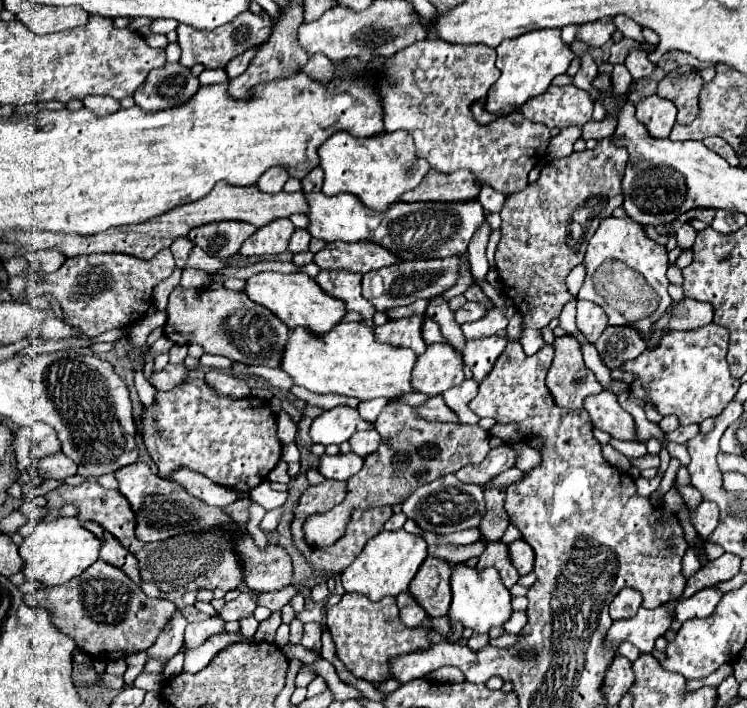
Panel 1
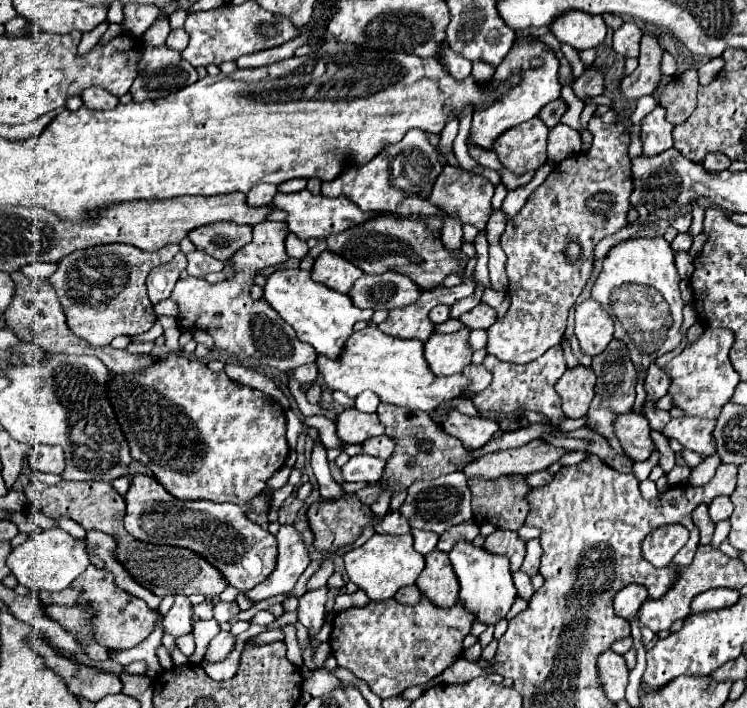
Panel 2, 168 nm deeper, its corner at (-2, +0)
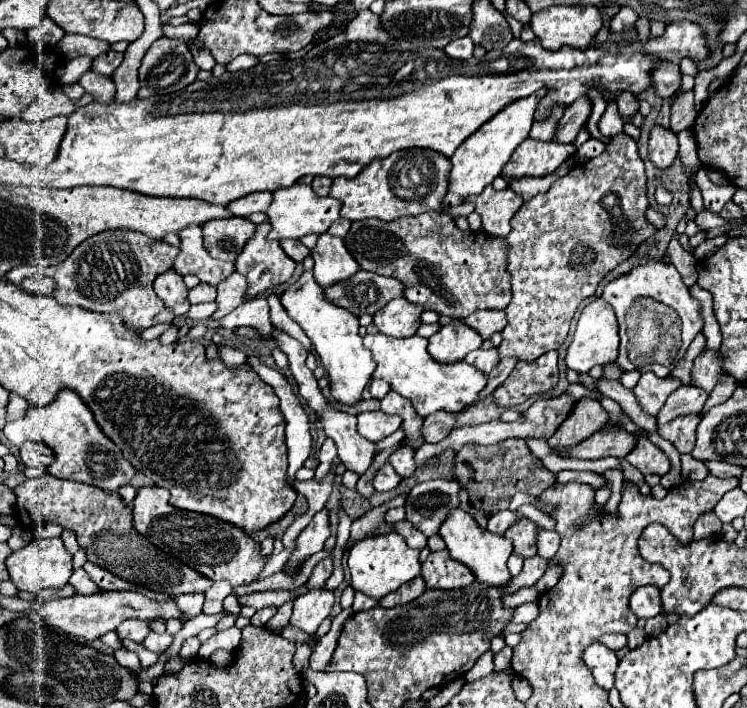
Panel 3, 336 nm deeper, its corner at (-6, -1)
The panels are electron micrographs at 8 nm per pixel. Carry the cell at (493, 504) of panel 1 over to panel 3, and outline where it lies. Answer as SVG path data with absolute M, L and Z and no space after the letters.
M507 439L497 445L481 447L481 445L467 445L455 457L455 477L469 493L469 503L475 509L485 511L489 517L509 509L511 497L519 491L539 497L543 489L555 483L555 473L545 469L545 465L529 451L523 439Z

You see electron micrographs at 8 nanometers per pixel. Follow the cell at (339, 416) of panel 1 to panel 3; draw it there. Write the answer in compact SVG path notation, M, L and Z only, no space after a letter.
M367 411L357 415L357 431L361 437L369 441L379 441L393 431L397 431L401 425L401 417L397 415L385 415L381 411Z

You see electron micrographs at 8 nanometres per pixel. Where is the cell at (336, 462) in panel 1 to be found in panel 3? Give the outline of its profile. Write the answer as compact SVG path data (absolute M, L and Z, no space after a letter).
M385 463L377 473L375 473L375 477L373 477L373 487L375 487L375 491L393 491L397 485L399 485L399 481L401 481L401 477L397 477L397 471L389 465L389 463Z

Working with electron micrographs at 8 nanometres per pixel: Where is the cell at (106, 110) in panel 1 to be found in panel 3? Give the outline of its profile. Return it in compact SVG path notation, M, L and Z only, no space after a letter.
M87 71L81 79L79 85L85 89L85 93L93 95L97 103L109 103L115 99L115 83L107 75L99 75L95 71Z

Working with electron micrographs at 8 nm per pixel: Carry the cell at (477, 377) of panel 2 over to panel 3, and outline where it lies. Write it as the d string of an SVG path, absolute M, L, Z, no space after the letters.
M491 347L491 349L477 349L477 351L471 351L467 357L465 357L465 361L469 363L469 365L473 365L475 369L479 369L481 373L489 373L495 365L497 365L497 361L499 361L499 355L497 355L497 349L495 347Z

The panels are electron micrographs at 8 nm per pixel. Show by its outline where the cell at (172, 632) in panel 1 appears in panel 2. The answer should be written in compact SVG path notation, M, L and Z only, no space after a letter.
M175 596L175 604L169 610L167 616L163 616L163 628L171 636L181 636L193 630L191 626L191 616L193 616L193 606L187 596Z

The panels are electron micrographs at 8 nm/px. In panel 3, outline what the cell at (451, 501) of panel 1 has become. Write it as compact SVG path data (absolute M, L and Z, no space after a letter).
M435 479L417 483L407 495L405 517L427 537L437 535L441 521L445 521L453 509L459 509L459 493L461 487L457 481Z

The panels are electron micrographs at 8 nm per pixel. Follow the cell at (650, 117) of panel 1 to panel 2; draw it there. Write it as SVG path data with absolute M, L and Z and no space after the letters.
M657 106L641 124L643 156L657 156L673 146L673 126L665 120L665 110Z

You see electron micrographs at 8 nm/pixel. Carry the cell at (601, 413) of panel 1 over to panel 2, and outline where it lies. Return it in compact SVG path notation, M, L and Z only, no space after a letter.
M627 412L625 416L619 416L615 424L615 434L621 442L625 456L633 462L647 460L655 450L649 436L649 422L637 412Z

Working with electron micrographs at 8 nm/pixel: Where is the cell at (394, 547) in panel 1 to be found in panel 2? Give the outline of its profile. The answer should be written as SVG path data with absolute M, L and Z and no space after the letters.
M375 534L363 546L353 548L345 554L345 570L349 580L357 584L371 600L393 598L399 588L415 584L423 568L425 568L423 554L415 552L411 534L403 534L403 536Z

